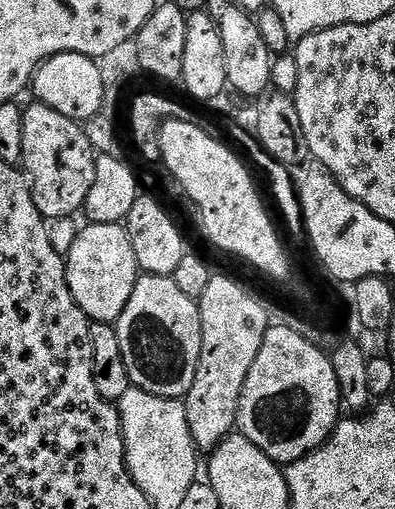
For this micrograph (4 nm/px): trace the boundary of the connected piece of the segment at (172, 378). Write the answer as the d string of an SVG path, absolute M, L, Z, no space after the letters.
M138 275L135 290L115 327L132 387L168 400L181 400L189 393L201 353L201 309L198 301L187 298L175 286L172 276Z

